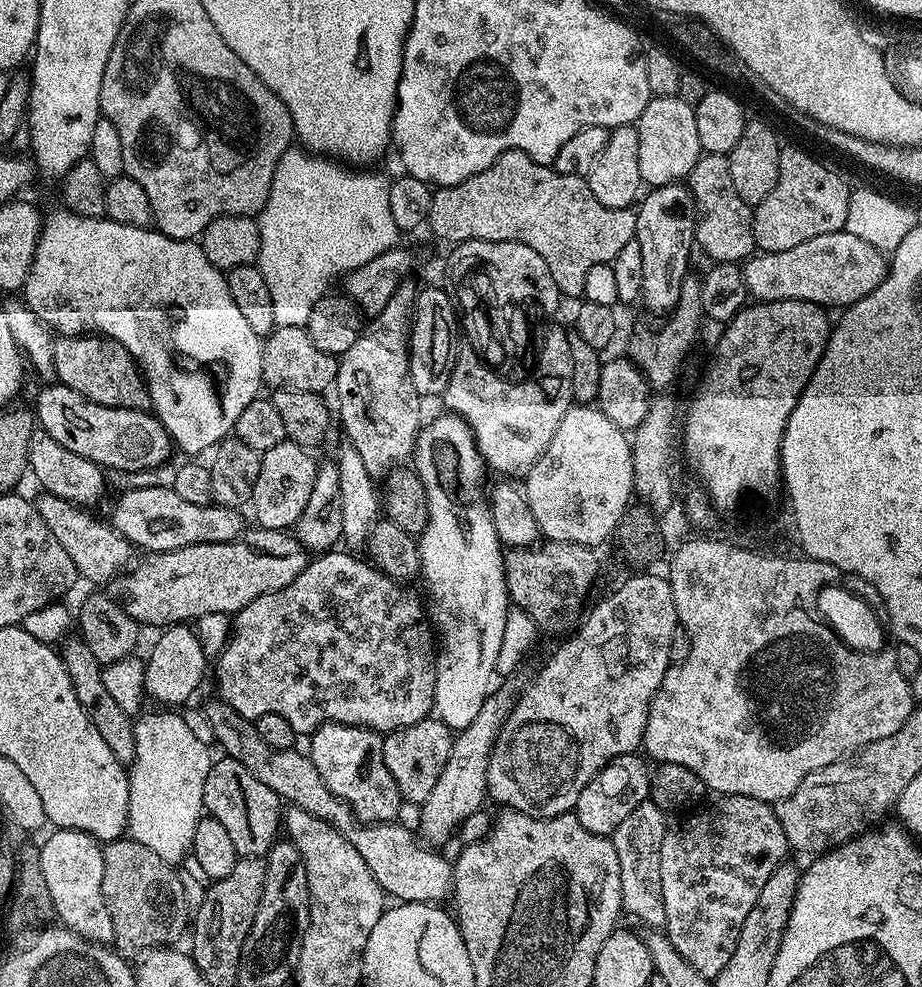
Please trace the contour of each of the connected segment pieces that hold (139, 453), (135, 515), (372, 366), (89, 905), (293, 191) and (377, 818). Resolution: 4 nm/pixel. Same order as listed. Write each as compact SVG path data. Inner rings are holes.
M59 382L49 383L36 396L35 419L39 427L54 442L62 442L66 450L90 458L90 462L105 470L142 471L162 466L173 459L172 436L164 424L151 411L143 408L107 408L90 402L78 390Z
M172 488L130 489L121 491L112 508L110 523L121 532L137 549L145 548L145 553L169 552L195 544L230 542L242 536L241 513L235 508L224 508L215 502L195 504L186 502L174 494Z
M412 282L401 284L399 290L390 298L390 302L386 302L386 310L371 317L365 323L358 342L354 342L354 346L350 346L350 350L346 350L344 355L339 357L340 365L334 385L336 404L340 407L338 424L340 420L341 426L348 434L347 441L358 450L366 470L370 470L374 478L387 477L389 472L407 465L404 463L407 460L409 463L413 459L416 440L420 437L422 397L410 378L410 358L408 357L408 339L412 336L412 313L416 310L417 291L417 285L412 285Z
M56 828L42 840L40 857L55 919L87 940L111 945L116 935L114 922L110 922L110 910L106 910L106 902L102 898L104 850L101 841L73 828Z
M293 146L282 154L282 158L274 170L274 182L270 188L268 201L263 210L258 214L260 226L260 259L258 267L262 278L266 278L266 286L270 290L270 298L274 301L274 322L276 323L276 327L305 327L310 318L310 312L314 310L316 304L319 303L323 296L329 295L333 291L332 283L339 276L341 278L347 277L354 270L358 270L360 266L366 266L366 262L378 258L378 254L389 252L392 248L397 247L399 240L396 239L401 239L402 233L394 222L394 214L390 214L390 180L389 177L384 177L382 173L372 171L376 170L353 170L335 158L309 152L300 146Z
M324 724L311 733L310 755L318 774L330 790L352 807L365 824L386 824L397 819L402 797L382 754L384 736L373 728L353 728L346 724Z

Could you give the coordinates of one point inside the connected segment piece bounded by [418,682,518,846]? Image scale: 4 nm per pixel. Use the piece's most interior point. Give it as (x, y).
(461, 790)

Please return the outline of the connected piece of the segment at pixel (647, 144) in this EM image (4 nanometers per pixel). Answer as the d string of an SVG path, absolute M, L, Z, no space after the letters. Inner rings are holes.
M653 96L646 110L635 122L638 130L638 174L645 185L657 188L683 181L692 173L692 167L700 160L702 149L698 142L698 122L693 105L682 102L680 96Z

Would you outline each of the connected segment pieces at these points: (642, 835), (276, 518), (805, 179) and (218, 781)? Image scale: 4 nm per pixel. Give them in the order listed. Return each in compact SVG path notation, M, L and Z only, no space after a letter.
M651 799L643 800L611 834L614 850L618 850L618 866L622 870L623 911L636 920L641 920L652 930L663 929L666 910L662 906L662 838L668 831L669 821L664 821L666 812L652 803Z
M283 440L278 446L266 450L260 457L258 482L254 482L250 509L256 515L255 523L261 528L291 529L302 518L306 502L314 490L318 460L309 449L298 446L293 440Z
M781 147L778 158L778 182L766 194L761 204L755 205L752 214L754 242L760 252L791 250L818 234L841 231L846 222L850 187L832 168L815 160L800 148Z
M220 758L215 761L206 774L206 790L204 791L204 812L218 818L222 826L229 832L234 842L237 857L267 857L268 851L278 839L282 828L282 801L266 782L258 782L246 766L237 760Z

